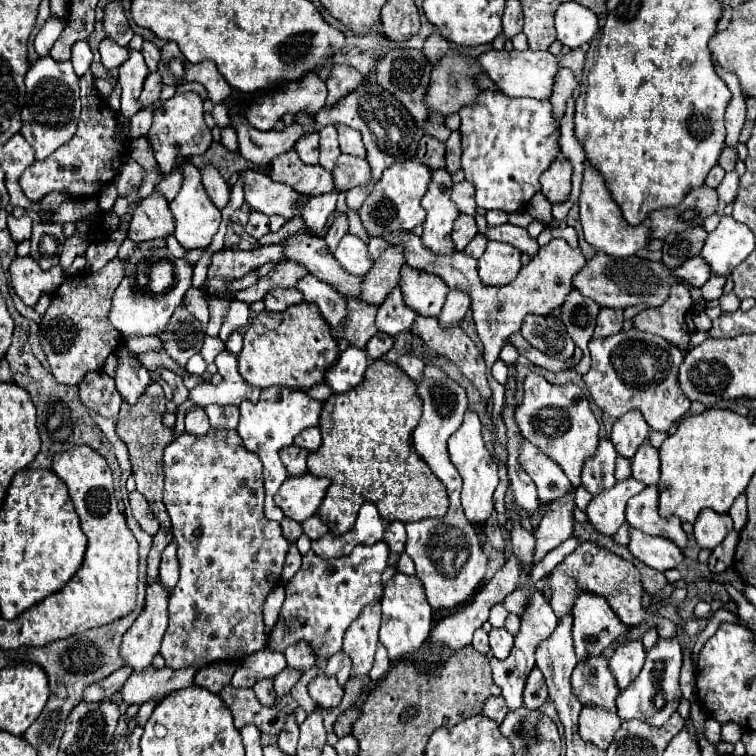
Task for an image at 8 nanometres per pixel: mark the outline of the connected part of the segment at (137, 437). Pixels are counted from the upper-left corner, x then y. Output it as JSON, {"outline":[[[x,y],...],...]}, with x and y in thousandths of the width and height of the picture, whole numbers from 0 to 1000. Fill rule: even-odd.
{"outline":[[[200,507],[189,522],[184,525],[184,530],[179,536],[168,536],[160,533],[160,544],[157,544],[157,554],[155,554],[155,575],[168,586],[171,594],[171,607],[176,615],[176,631],[181,639],[181,649],[194,660],[205,687],[210,689],[210,700],[221,702],[226,697],[218,668],[213,663],[213,652],[216,652],[216,594],[231,583],[231,570],[229,565],[221,565],[216,560],[216,549],[218,549],[218,522],[210,507]]]}

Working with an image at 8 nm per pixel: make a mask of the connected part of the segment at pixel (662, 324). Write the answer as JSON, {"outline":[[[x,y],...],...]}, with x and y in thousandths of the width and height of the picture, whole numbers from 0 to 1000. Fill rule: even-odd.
{"outline":[[[893,377],[893,382],[888,382],[882,403],[848,411],[837,419],[837,433],[845,438],[874,443],[888,456],[906,464],[922,438],[917,427],[917,403],[919,401],[911,390],[911,382],[903,377]]]}

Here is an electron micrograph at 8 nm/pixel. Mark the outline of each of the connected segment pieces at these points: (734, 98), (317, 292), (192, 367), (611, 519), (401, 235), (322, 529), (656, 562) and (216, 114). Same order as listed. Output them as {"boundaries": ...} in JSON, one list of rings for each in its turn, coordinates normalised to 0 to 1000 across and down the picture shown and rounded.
{"boundaries":[[[[946,86],[948,97],[954,99],[954,104],[962,110],[964,120],[967,120],[967,134],[959,144],[959,168],[962,168],[962,192],[975,192],[978,187],[978,176],[980,168],[985,163],[985,126],[978,118],[978,107],[970,97],[956,94],[951,86]]],[[[403,364],[396,369],[393,382],[401,388],[406,401],[414,401],[422,406],[425,417],[430,419],[430,425],[443,433],[443,430],[454,430],[454,419],[456,419],[456,396],[433,374],[422,372],[414,364]]],[[[261,467],[250,475],[247,488],[250,488],[255,495],[269,496],[272,492],[274,481],[266,470]]],[[[832,631],[813,639],[813,644],[787,655],[776,671],[776,684],[782,694],[800,708],[813,708],[813,702],[827,692],[829,663],[845,655],[853,644],[856,642],[851,642],[848,636]]],[[[517,306],[517,308],[507,308],[504,313],[520,327],[530,327],[538,351],[544,351],[549,356],[560,356],[565,361],[575,361],[597,382],[607,380],[615,388],[620,388],[628,433],[631,433],[636,454],[642,456],[642,485],[644,485],[644,501],[651,516],[651,552],[653,554],[659,553],[663,549],[667,533],[668,513],[667,509],[653,503],[649,496],[649,487],[655,480],[655,475],[660,475],[660,464],[665,459],[665,451],[673,443],[689,438],[694,417],[708,414],[708,417],[724,419],[731,409],[737,409],[745,401],[745,396],[758,385],[758,366],[776,348],[776,343],[771,340],[769,329],[753,327],[745,316],[729,316],[729,321],[724,327],[716,327],[710,340],[705,340],[694,353],[689,353],[689,358],[687,358],[681,372],[676,372],[673,377],[665,377],[660,382],[644,382],[631,366],[631,345],[618,340],[610,332],[602,340],[570,340],[570,335],[565,335],[560,329],[554,313],[541,308],[541,306]]],[[[414,681],[414,684],[409,684],[406,689],[401,689],[401,702],[403,702],[403,708],[406,708],[409,713],[422,713],[422,710],[427,710],[430,705],[435,705],[435,697],[433,697],[419,681]]],[[[832,700],[832,729],[840,739],[874,758],[893,753],[906,737],[896,721],[888,721],[880,710],[861,710],[845,700]]],[[[296,136],[284,138],[279,151],[282,152],[282,156],[284,156],[286,167],[291,171],[304,167],[302,144]]]]}

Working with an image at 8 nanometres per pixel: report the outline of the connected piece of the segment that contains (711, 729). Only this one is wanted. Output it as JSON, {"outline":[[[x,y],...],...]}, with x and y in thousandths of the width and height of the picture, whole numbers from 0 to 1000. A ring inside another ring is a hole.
{"outline":[[[935,948],[933,951],[933,964],[930,964],[930,972],[933,972],[933,978],[938,980],[938,983],[951,983],[951,975],[954,975],[954,959],[946,954],[946,951],[940,951],[940,948]]]}

